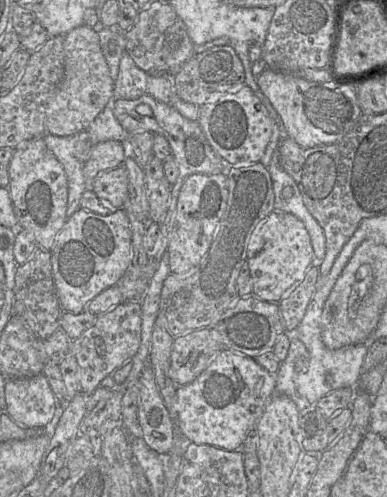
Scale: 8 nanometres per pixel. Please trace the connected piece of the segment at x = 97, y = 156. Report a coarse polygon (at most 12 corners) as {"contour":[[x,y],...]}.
{"contour":[[117,140],[94,144],[83,164],[87,189],[103,171],[123,165],[125,145]]}

